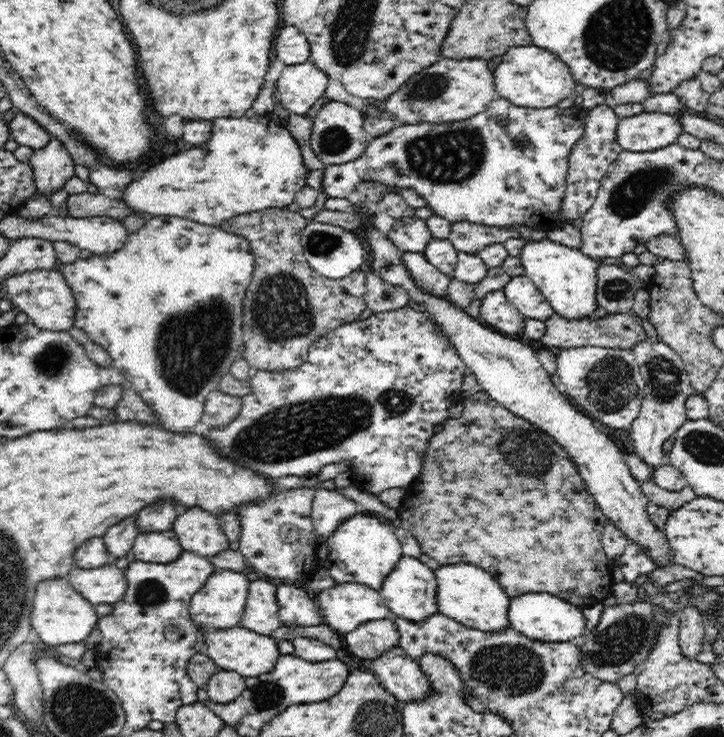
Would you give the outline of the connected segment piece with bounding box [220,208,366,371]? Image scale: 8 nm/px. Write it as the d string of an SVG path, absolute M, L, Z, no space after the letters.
M266 208L260 211L237 215L220 224L226 232L244 237L252 249L255 269L243 300L243 343L242 356L253 371L283 371L296 368L308 360L312 343L327 332L356 321L366 310L366 273L360 269L350 272L340 280L332 280L318 274L303 255L301 232L307 219L299 213L282 208Z

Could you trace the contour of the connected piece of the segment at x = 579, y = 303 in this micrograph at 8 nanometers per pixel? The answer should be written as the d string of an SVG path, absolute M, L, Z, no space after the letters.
M542 234L524 244L519 259L525 275L538 287L556 314L568 320L586 319L598 308L596 273L600 264L579 249L551 241Z

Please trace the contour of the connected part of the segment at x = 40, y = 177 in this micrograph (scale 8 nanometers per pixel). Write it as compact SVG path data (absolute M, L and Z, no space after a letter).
M52 136L44 148L34 150L29 163L37 192L49 196L56 190L64 189L66 180L74 177L74 162L66 147Z

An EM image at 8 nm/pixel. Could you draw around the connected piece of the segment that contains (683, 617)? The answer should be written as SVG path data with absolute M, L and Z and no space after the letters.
M688 607L677 613L680 624L679 641L682 655L695 659L696 655L703 650L704 646L704 616L696 607Z

